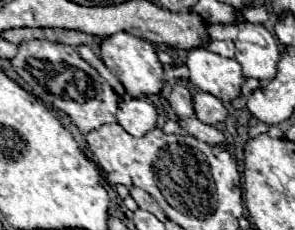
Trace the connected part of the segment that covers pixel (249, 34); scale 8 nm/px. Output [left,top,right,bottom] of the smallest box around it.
[209,21,279,81]

